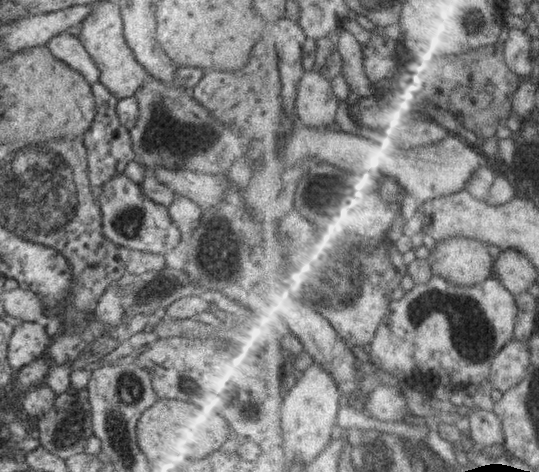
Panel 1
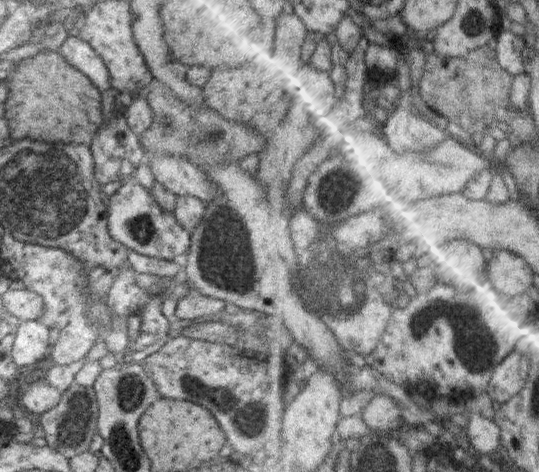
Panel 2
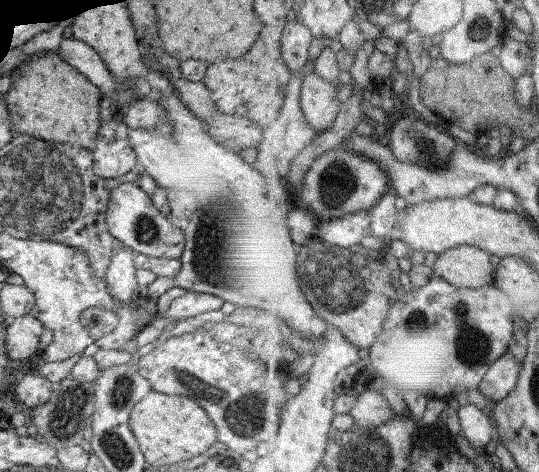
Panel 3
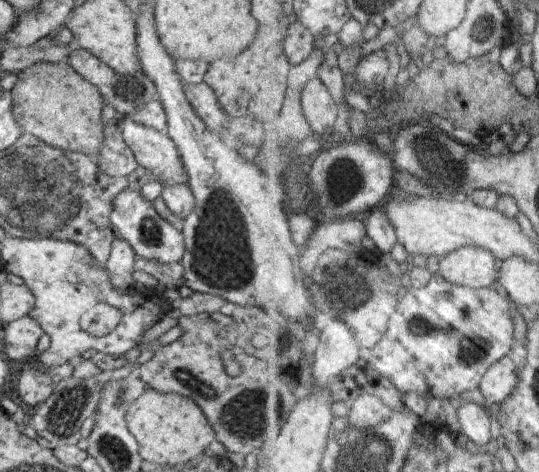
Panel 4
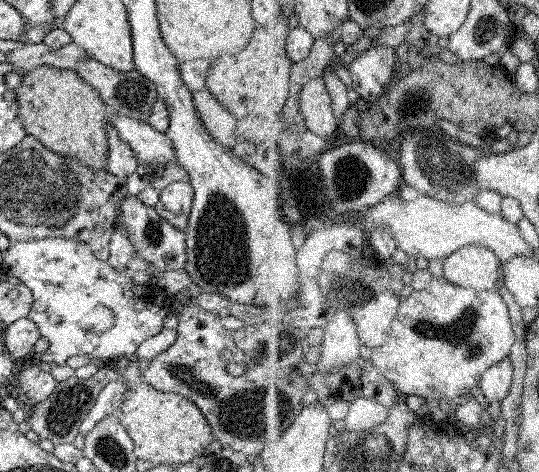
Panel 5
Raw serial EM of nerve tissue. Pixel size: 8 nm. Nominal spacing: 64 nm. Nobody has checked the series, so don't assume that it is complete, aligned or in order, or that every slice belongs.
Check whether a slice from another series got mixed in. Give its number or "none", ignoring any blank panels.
none

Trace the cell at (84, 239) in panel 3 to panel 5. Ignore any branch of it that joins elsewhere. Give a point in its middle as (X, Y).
(34, 195)

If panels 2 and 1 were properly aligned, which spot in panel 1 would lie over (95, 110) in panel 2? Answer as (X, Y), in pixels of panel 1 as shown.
(89, 110)

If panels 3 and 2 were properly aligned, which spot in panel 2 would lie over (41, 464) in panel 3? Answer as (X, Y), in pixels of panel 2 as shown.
(45, 469)

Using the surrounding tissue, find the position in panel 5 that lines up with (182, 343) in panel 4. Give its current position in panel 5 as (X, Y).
(182, 343)

